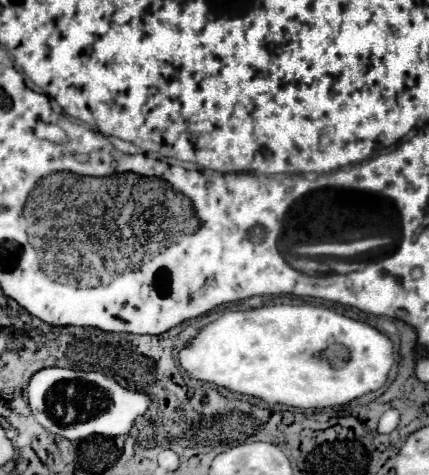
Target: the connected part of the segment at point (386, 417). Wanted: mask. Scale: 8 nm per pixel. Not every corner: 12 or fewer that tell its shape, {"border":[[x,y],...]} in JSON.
{"border":[[384,412],[378,434],[390,434],[398,426],[396,412]]}

